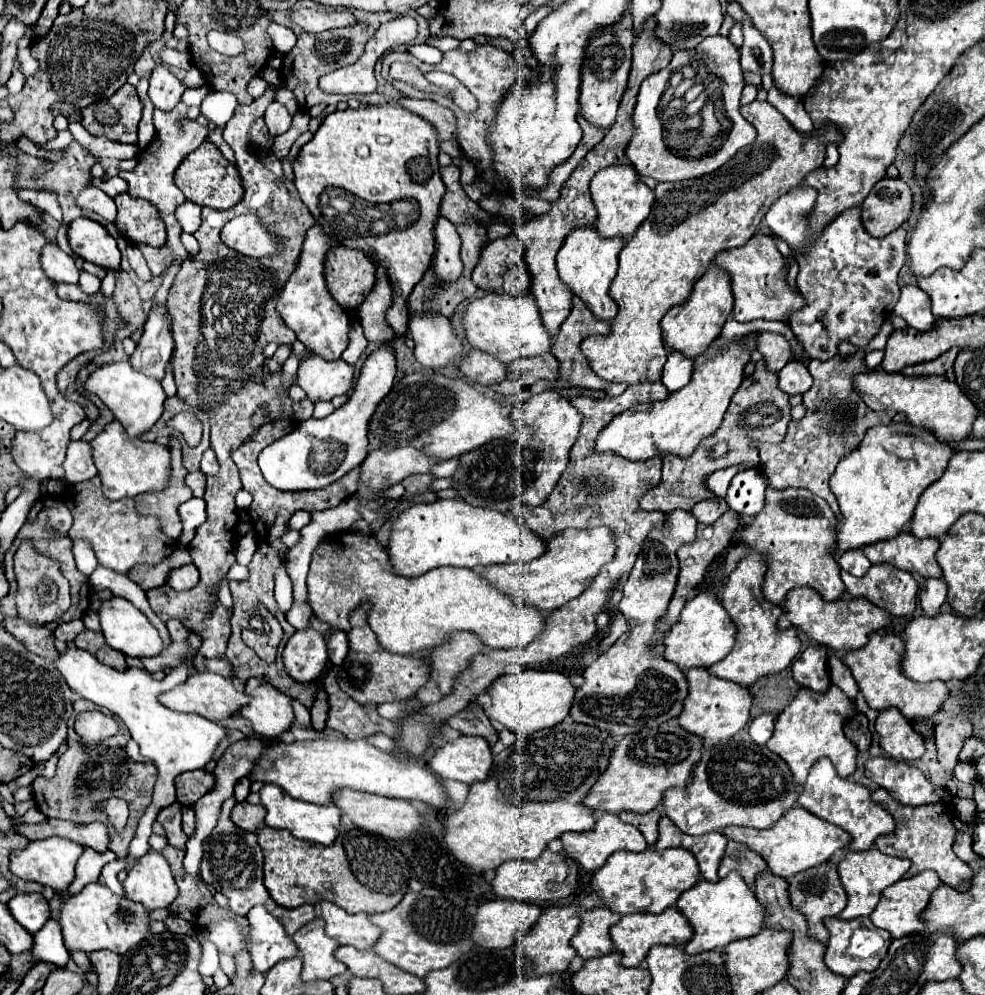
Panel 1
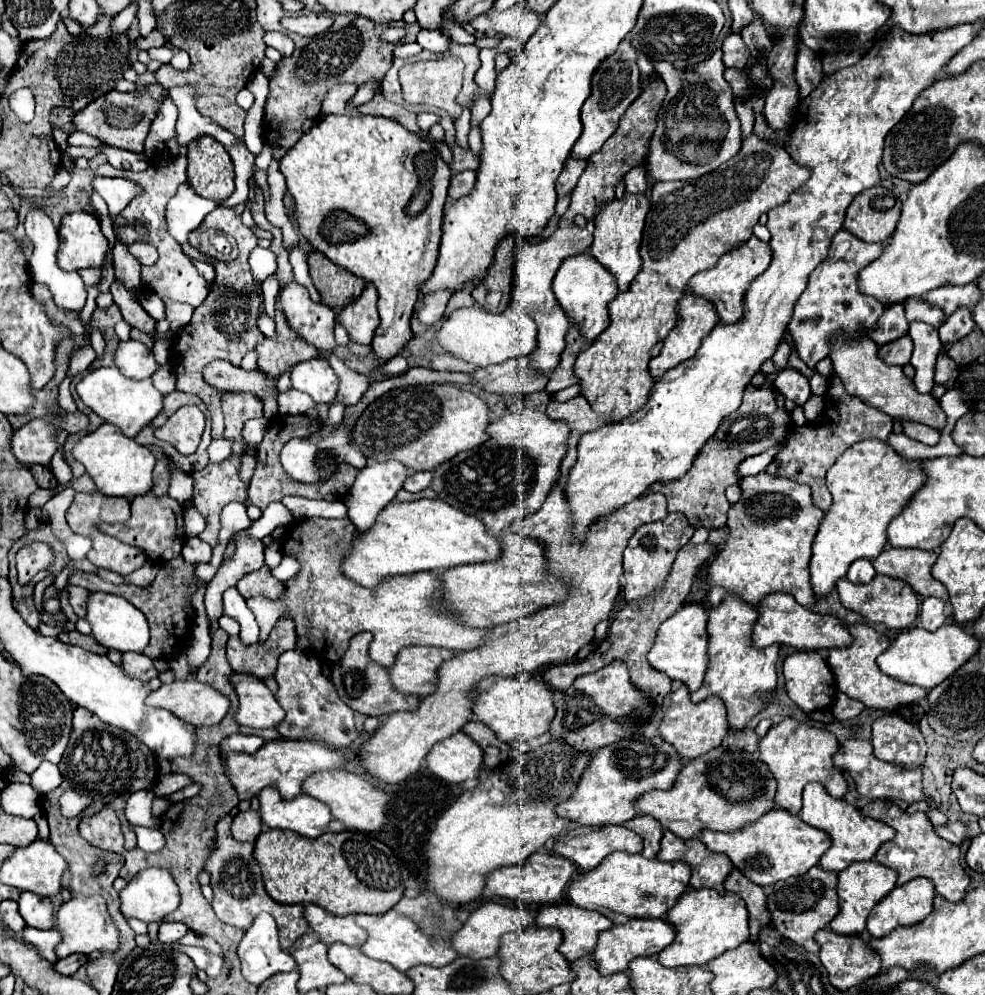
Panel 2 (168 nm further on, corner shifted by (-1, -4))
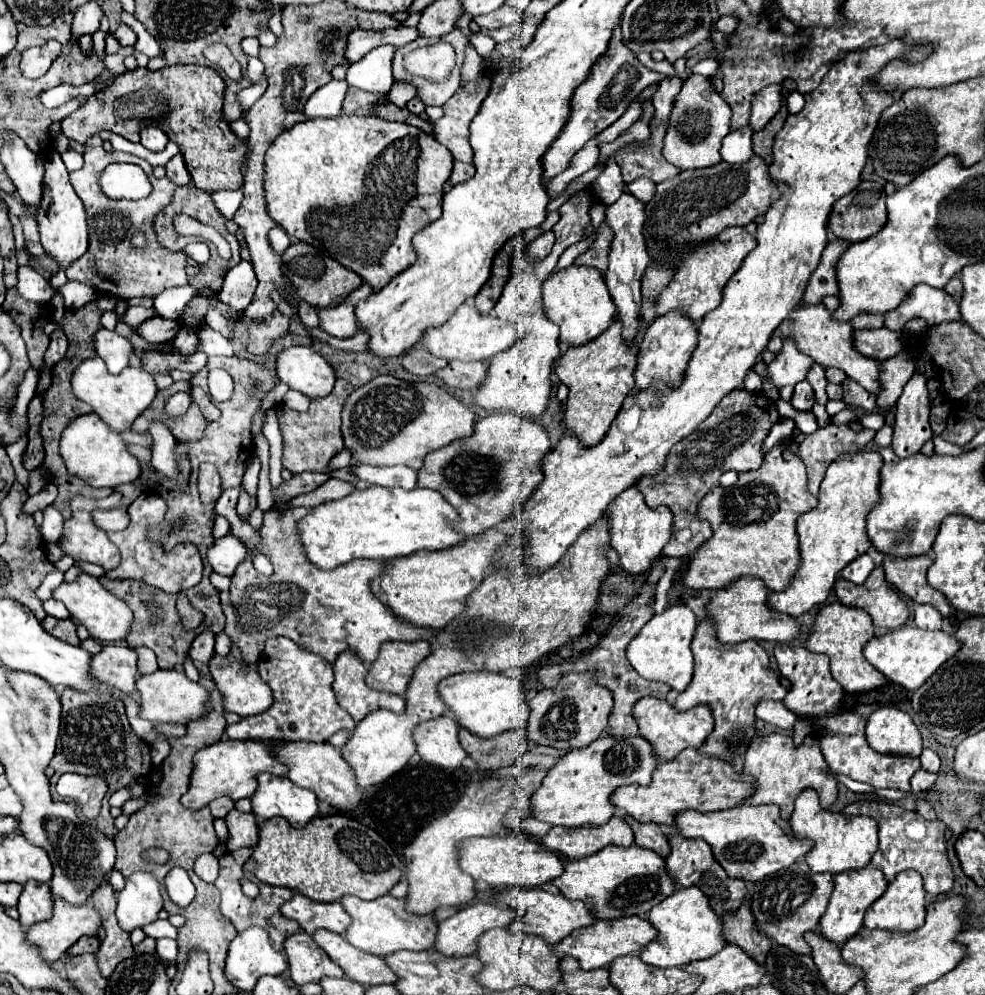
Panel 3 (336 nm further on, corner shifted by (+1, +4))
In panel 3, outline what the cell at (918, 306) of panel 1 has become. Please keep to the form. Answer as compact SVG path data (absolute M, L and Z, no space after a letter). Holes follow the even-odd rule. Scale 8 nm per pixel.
M915 373L903 387L895 405L895 433L891 447L901 459L919 453L923 443L933 437L929 427L929 393L925 383L927 377Z

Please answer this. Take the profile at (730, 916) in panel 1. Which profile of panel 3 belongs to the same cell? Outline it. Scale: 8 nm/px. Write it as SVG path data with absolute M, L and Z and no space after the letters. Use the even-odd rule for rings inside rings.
M677 887L667 899L663 899L657 907L653 907L647 913L647 921L655 927L657 937L643 947L641 961L647 965L669 969L669 967L683 967L691 961L707 959L715 955L719 949L725 947L723 935L721 935L721 919L711 911L707 897L699 887Z

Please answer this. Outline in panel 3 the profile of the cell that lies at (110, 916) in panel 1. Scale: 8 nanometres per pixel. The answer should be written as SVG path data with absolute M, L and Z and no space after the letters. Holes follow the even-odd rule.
M55 899L55 907L53 907L53 917L49 921L41 921L41 923L35 923L27 929L25 937L31 945L35 945L39 949L39 955L51 963L51 961L57 961L61 955L67 953L67 949L71 945L77 943L77 939L81 939L83 935L97 935L97 929L101 925L101 917L99 913L95 911L95 907L91 903L85 903L85 905L71 905L63 899Z

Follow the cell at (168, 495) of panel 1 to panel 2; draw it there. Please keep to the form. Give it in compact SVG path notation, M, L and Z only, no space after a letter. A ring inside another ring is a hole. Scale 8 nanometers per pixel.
M147 493L141 497L135 497L131 501L131 519L125 523L101 523L101 529L117 539L121 539L123 543L129 545L137 545L143 551L147 551L147 555L153 561L165 561L165 559L173 559L181 553L181 547L185 543L185 533L181 531L181 515L183 515L183 505L169 497L169 495L161 495L157 497L155 493Z

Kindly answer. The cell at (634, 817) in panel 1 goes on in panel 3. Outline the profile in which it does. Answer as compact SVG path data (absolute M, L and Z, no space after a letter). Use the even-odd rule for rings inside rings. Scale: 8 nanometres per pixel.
M629 815L625 817L625 821L627 821L629 827L633 829L635 845L647 847L647 849L659 853L661 857L667 857L667 855L671 853L669 841L667 841L667 837L665 837L665 833L661 831L659 825L655 825L655 823L639 823L639 821L631 819Z

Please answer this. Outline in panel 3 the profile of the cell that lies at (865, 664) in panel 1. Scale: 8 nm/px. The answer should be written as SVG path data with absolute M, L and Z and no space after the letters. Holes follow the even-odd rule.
M833 601L823 609L819 609L813 623L813 631L809 633L805 647L811 653L823 653L831 659L831 675L843 685L847 693L871 691L887 683L885 675L875 671L863 657L863 647L873 635L875 635L875 627L871 623L871 617L863 609L847 607L839 601Z

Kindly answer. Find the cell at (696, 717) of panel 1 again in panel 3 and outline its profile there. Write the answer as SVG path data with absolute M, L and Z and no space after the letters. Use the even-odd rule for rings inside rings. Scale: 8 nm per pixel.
M643 697L635 703L631 715L639 727L639 735L651 743L653 753L657 755L659 761L671 761L683 749L699 747L703 739L711 733L711 711L707 711L707 707L693 707L691 711L677 713L671 711L671 705L667 701L659 701L655 697Z

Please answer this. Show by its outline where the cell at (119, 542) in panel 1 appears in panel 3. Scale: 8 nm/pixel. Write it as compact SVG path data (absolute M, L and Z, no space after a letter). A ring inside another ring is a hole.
M111 493L109 497L105 499L89 499L89 497L83 497L83 495L77 495L73 501L71 501L71 509L73 509L73 517L65 521L63 525L63 535L59 539L59 547L65 555L73 557L75 561L89 561L89 563L97 563L101 565L103 569L115 569L119 565L119 551L117 547L109 541L109 537L99 531L93 521L91 521L91 511L93 509L113 509L117 507L121 501L121 495L119 493Z

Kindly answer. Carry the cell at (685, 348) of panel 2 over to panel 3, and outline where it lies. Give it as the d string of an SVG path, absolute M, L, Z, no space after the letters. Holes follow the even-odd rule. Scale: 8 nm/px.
M661 315L657 317L647 331L643 333L639 353L637 353L637 369L635 369L635 383L637 389L645 391L653 387L655 383L665 383L667 387L675 389L681 385L687 363L691 359L691 353L697 343L697 325L689 319L683 319L683 315Z

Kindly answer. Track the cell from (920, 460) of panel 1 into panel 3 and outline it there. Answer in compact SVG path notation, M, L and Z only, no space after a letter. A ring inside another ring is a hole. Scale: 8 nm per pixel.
M857 451L855 455L847 455L847 459L837 459L837 463L831 463L819 489L817 507L797 517L799 567L787 589L769 593L767 605L773 611L799 617L825 603L839 571L871 547L871 543L867 543L865 519L867 511L871 511L879 497L881 467L883 459L875 451Z

